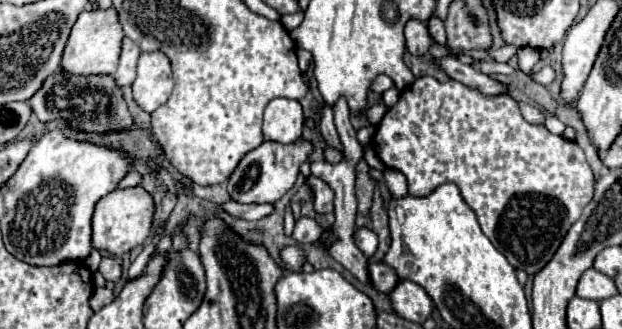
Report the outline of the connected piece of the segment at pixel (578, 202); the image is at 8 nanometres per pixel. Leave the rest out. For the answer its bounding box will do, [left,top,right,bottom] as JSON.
[372,76,594,276]

